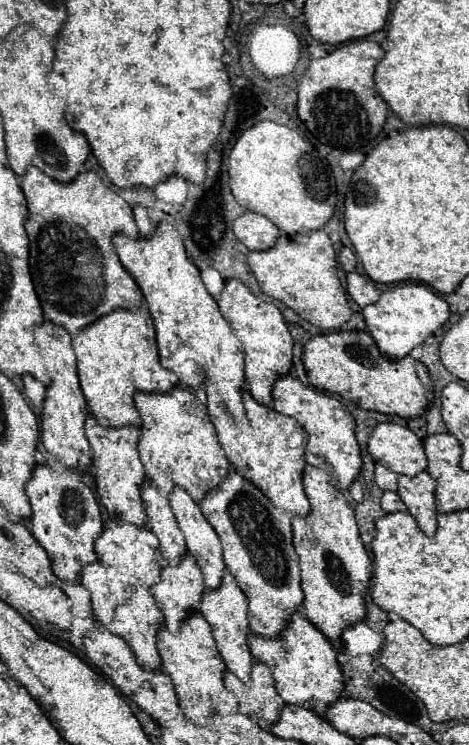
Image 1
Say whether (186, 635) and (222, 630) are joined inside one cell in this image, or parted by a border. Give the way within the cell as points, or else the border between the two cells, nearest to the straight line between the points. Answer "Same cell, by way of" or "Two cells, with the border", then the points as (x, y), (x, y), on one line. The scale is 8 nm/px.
Two cells, with the border (198, 612), (212, 626), (217, 650), (225, 661), (226, 671)

